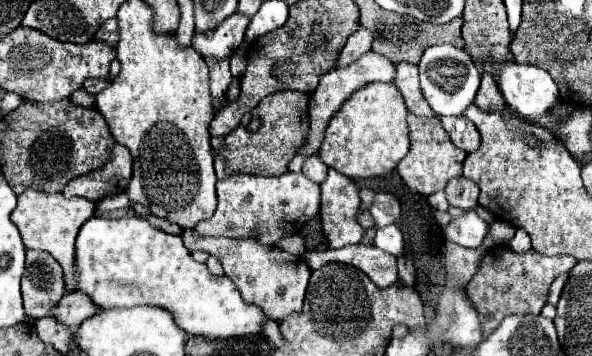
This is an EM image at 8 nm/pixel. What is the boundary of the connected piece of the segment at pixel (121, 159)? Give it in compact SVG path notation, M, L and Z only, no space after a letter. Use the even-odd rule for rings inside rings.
M120 144L114 146L112 154L114 156L108 160L104 168L70 180L64 190L64 196L80 196L90 202L98 202L106 196L122 194L132 178L132 156L130 150L126 150Z

